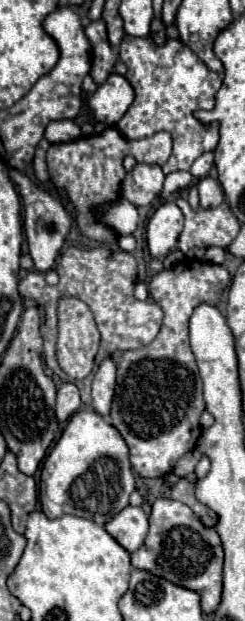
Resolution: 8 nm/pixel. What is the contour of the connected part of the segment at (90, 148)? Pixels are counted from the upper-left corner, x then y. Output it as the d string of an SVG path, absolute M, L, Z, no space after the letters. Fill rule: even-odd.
M108 127L100 135L88 135L88 137L70 141L70 143L50 145L46 163L48 163L48 173L50 173L52 183L58 189L64 189L68 193L70 201L76 205L76 209L78 209L76 221L78 221L78 227L82 229L82 233L100 243L110 243L116 239L116 233L98 221L94 207L116 201L120 197L120 183L126 175L126 171L122 167L122 159L126 155L134 155L134 159L138 163L164 165L168 161L170 153L172 153L172 137L166 131L154 133L150 137L138 139L138 141L128 141L118 133L116 127Z

